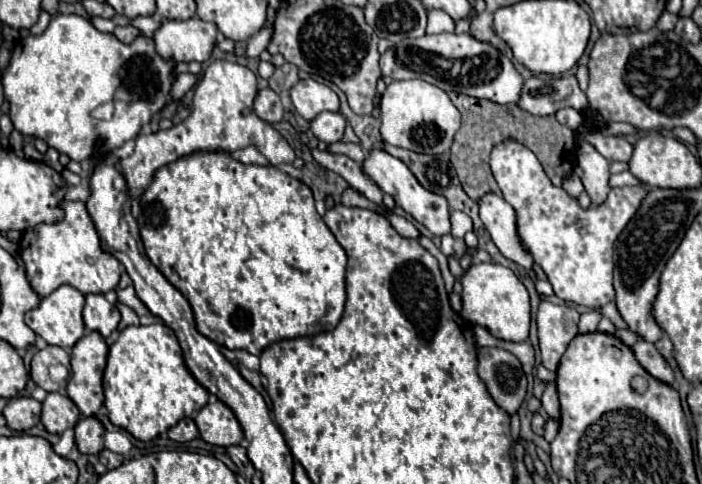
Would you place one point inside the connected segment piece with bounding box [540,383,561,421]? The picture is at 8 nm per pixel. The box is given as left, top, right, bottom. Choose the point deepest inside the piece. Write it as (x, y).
(550, 403)

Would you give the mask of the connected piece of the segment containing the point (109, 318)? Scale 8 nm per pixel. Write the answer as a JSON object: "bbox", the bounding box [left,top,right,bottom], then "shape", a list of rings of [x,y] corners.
{"bbox":[83,295,119,337],"shape":[[[85,295],[85,309],[83,309],[85,327],[89,331],[99,331],[103,337],[109,337],[111,331],[119,325],[119,309],[111,305],[103,295]]]}

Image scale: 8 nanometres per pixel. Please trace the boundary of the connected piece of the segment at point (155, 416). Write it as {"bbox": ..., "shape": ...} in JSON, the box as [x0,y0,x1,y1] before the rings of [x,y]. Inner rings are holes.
{"bbox":[103,323,209,441],"shape":[[[165,323],[127,327],[119,333],[119,339],[109,347],[103,389],[109,421],[139,441],[155,439],[209,401],[209,391],[187,369],[179,341]]]}

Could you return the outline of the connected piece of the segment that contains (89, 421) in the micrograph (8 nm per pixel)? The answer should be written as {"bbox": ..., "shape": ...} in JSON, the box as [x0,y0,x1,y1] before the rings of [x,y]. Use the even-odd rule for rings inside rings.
{"bbox":[75,417,105,455],"shape":[[[83,417],[75,425],[75,445],[85,455],[95,455],[103,451],[105,427],[97,417]]]}

